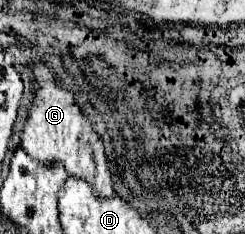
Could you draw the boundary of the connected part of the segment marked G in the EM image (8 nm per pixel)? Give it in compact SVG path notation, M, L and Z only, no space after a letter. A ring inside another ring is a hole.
M37 63L33 67L33 73L41 87L35 95L35 103L29 107L29 119L23 129L23 139L21 139L23 151L41 165L61 163L67 175L85 179L99 197L111 199L115 191L113 191L111 175L109 175L107 161L103 155L103 145L93 125L81 115L81 109L75 107L73 95L55 81L55 75L43 63ZM91 145L95 145L95 149Z

